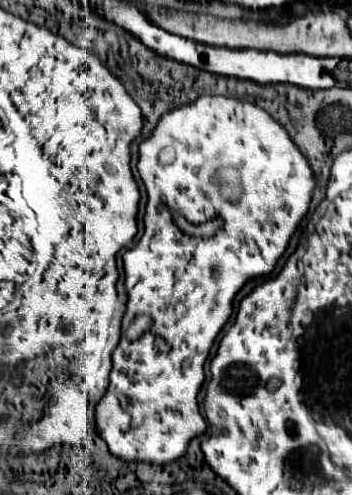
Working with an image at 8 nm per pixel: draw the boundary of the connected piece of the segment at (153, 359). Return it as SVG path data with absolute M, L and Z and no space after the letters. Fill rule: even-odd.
M199 96L195 102L191 104L183 104L167 114L163 114L155 126L155 130L151 132L151 138L143 140L139 144L139 162L137 162L137 170L139 176L145 184L147 190L147 210L145 210L145 232L141 236L141 240L123 254L123 264L125 264L125 288L127 288L127 312L125 314L133 314L135 310L151 310L151 318L153 318L153 328L159 328L159 346L139 346L137 340L129 342L127 338L121 340L121 344L115 348L112 354L113 367L111 370L111 384L107 388L107 394L99 400L99 404L95 406L95 422L97 422L97 432L99 436L107 442L109 452L121 460L139 460L139 462L153 462L153 464L167 464L173 462L181 456L185 456L189 442L195 436L201 436L207 430L207 422L203 420L201 412L199 412L199 402L197 402L197 394L205 382L205 372L203 372L203 364L209 356L209 350L213 346L215 336L221 332L221 328L225 326L225 322L231 316L231 306L233 306L233 298L237 296L237 292L253 278L259 276L269 276L275 266L277 260L283 256L283 252L287 250L287 244L293 236L293 232L297 230L297 226L301 224L301 220L305 218L307 210L309 210L309 202L315 190L315 172L309 164L309 160L305 160L305 156L299 152L299 148L293 144L293 140L289 138L287 130L273 120L263 108L259 108L257 104L245 102L245 100L237 100L237 98L227 98L227 96ZM165 146L173 146L175 150L175 160L167 166L163 166L159 162L159 152ZM221 166L233 166L237 168L239 176L241 176L241 184L243 184L243 194L237 200L225 200L219 192L219 186L215 182L215 172ZM207 222L207 230L191 230L191 226L199 226Z

